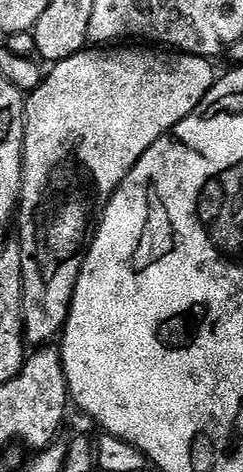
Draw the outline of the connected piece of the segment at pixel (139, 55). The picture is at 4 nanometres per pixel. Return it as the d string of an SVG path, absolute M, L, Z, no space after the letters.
M90 47L85 51L72 55L68 59L57 62L54 69L43 76L41 83L35 87L34 92L25 98L26 103L26 134L24 135L24 147L22 148L22 195L20 204L16 210L16 240L22 252L24 263L24 291L22 292L22 318L24 319L24 331L26 332L26 344L30 347L46 347L50 341L59 336L66 328L66 320L70 314L70 304L74 298L76 279L82 270L82 260L86 257L87 248L92 240L92 234L102 216L110 197L124 183L128 171L136 167L136 163L161 137L166 136L171 129L176 127L208 95L208 91L214 86L216 72L209 60L197 57L191 53L179 53L177 51L163 51L158 47L138 47L142 49L122 49L126 47Z

